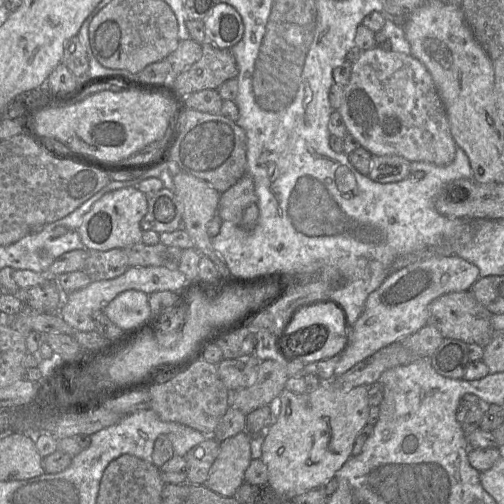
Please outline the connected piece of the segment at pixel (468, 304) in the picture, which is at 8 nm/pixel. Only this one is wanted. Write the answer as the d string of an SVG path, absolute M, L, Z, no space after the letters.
M469 291L451 292L434 299L428 306L427 324L435 327L444 338L461 340L467 344L487 345L496 332L490 313Z

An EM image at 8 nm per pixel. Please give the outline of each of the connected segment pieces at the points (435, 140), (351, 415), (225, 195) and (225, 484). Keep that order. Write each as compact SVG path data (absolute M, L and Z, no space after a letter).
M378 47L363 51L352 65L351 77L344 87L339 111L348 134L372 155L397 155L410 162L429 162L445 166L453 161L457 145L450 131L443 102L431 74L424 64L412 55L386 51Z
M321 381L312 392L295 394L284 389L277 399L279 415L264 432L260 459L268 469L268 487L282 496L294 496L320 488L336 475L351 457L354 441L365 427L370 414L368 387L336 388L332 381Z
M248 173L233 186L220 194L217 215L222 221L240 225L244 210L252 203L257 203L254 181Z
M246 430L220 443L219 453L213 462L206 487L222 496L233 496L244 483L244 474L252 461L253 436Z

